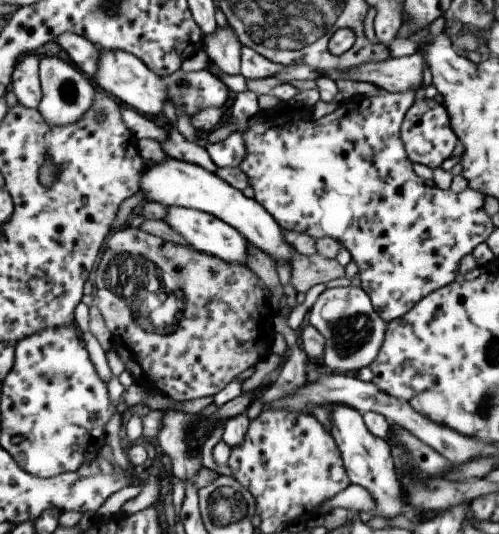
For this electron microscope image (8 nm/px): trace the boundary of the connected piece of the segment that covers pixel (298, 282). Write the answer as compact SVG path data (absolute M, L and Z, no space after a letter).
M293 251L290 281L297 292L306 293L318 283L328 283L332 279L344 277L344 266L336 258L326 259L316 253L305 256Z

